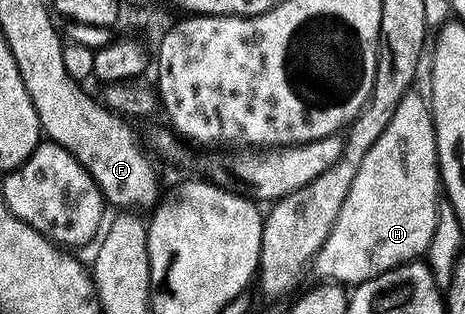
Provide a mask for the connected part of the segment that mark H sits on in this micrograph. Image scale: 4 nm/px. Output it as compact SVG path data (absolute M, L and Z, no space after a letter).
M413 90L405 94L400 103L402 111L394 114L390 126L382 130L382 138L378 138L378 142L370 146L366 158L362 158L362 166L351 182L338 218L313 260L312 272L318 276L317 279L348 286L348 276L352 276L352 286L355 286L427 253L430 234L434 234L436 225L436 205L442 196L442 181L440 165L436 163L436 131L432 109L429 101L425 97L423 100L418 92Z

